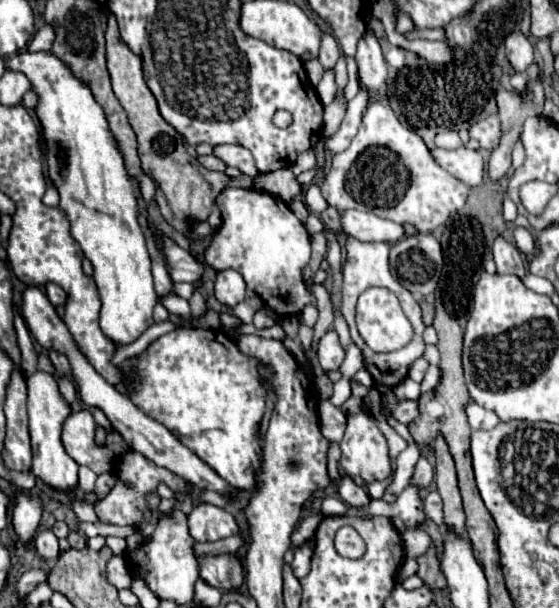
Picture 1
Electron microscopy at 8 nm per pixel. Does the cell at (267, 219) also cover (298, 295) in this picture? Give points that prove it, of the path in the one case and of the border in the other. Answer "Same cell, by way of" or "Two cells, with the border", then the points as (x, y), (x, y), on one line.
Same cell, by way of (279, 259)

